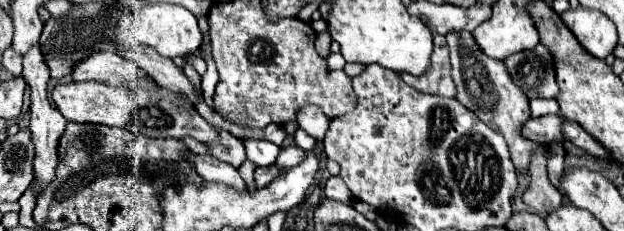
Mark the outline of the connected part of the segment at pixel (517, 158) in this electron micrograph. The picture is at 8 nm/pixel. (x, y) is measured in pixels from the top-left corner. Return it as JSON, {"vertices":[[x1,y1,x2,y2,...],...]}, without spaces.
{"vertices":[[449,31,447,45,451,53,451,75,457,85,457,101,461,101,469,111,473,111,489,127,501,131,503,137,509,141,511,161,515,169,527,169,531,163,533,143,521,137,521,125,531,117,529,97,513,83,503,61,493,59,483,53,483,49,475,43,473,33]]}

